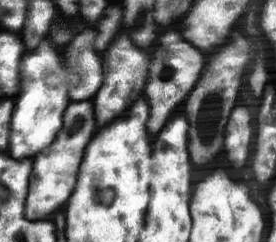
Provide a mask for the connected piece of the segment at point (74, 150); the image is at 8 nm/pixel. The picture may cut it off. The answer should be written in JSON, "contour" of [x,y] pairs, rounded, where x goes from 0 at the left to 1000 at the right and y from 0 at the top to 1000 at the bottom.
{"contour":[[[261,417],[232,459],[232,517],[203,558],[196,591],[167,624],[123,649],[123,707],[109,723],[109,789],[94,831],[101,905],[159,905],[196,872],[210,872],[246,831],[275,756],[275,715],[304,640],[304,607],[333,574],[341,541],[348,541],[348,492],[341,492],[333,417],[297,417],[297,426]]]}

